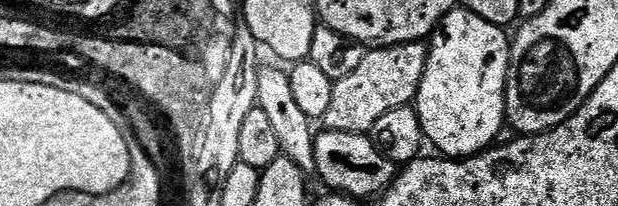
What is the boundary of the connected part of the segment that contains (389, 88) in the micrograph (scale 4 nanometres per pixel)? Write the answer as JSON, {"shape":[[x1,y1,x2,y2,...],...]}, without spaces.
{"shape":[[426,40,410,41,400,45,375,47,370,51,364,52,361,63,353,71,353,75,345,75,340,81,335,82,333,99,329,99,329,111,325,111,325,115,321,119,322,124,328,130,336,129,337,132,353,132,367,135,370,134,373,123,377,123,377,119,381,119,381,115,385,115,385,111,393,111,402,105,411,105,415,100,425,71,427,46,428,42]]}

